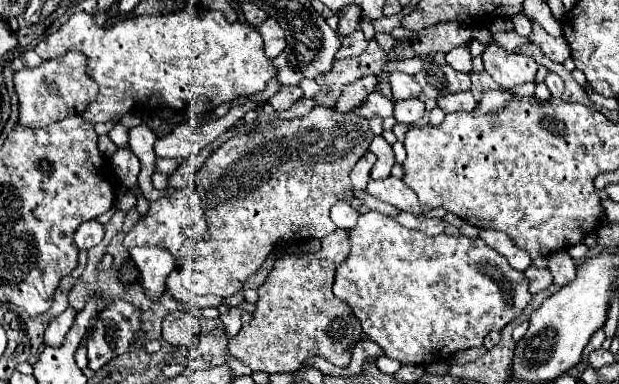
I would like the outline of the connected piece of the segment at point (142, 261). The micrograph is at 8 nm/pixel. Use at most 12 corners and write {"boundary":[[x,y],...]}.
{"boundary":[[133,247],[139,281],[157,299],[175,267],[167,247]]}

